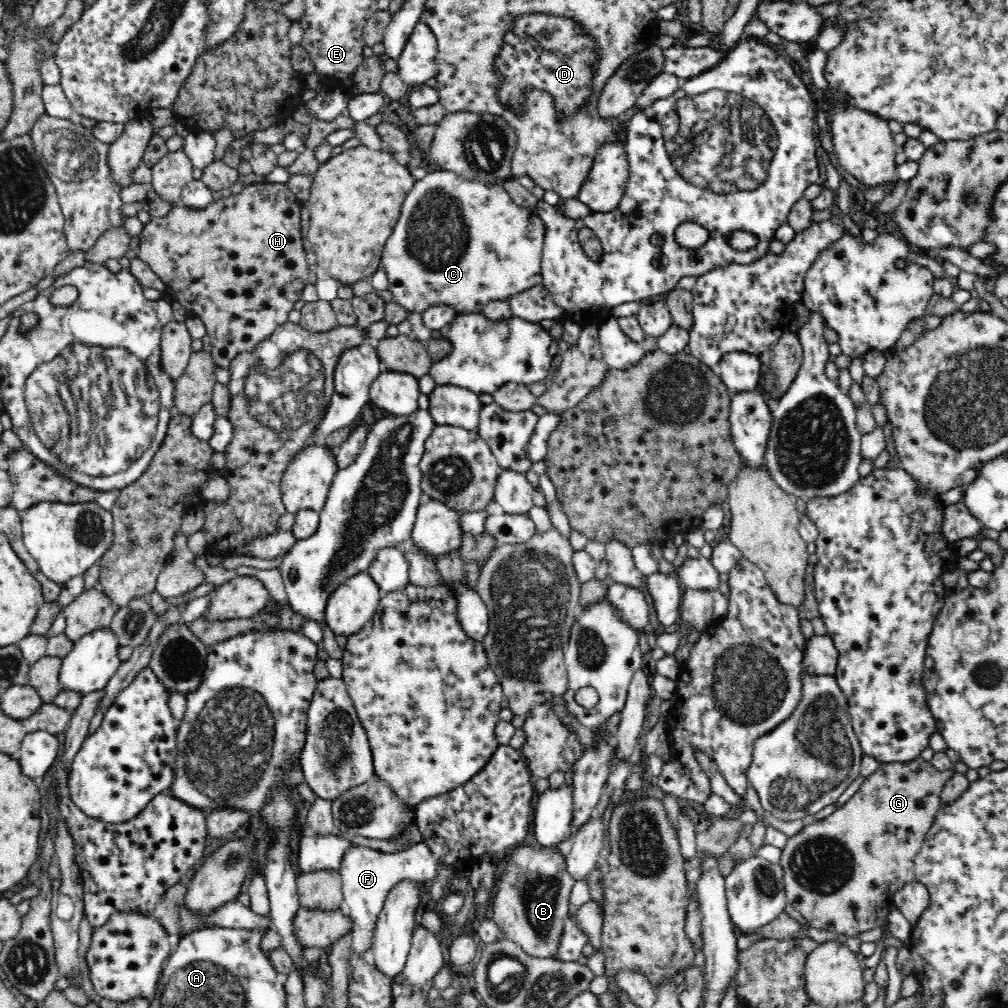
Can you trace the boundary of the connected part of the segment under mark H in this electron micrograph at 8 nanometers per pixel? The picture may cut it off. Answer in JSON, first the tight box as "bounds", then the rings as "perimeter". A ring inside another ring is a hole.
{"bounds":[136,183,310,368],"perimeter":[[[253,183],[245,187],[240,194],[234,194],[230,198],[221,198],[217,202],[201,209],[185,206],[173,206],[166,216],[162,218],[151,217],[151,221],[143,226],[139,236],[139,246],[136,253],[140,260],[150,266],[152,272],[174,292],[174,300],[180,302],[186,310],[194,312],[197,318],[204,321],[207,335],[211,338],[210,354],[217,367],[230,368],[232,360],[240,355],[240,352],[252,352],[254,348],[266,340],[281,324],[288,321],[288,312],[294,308],[297,300],[301,299],[302,291],[310,282],[310,266],[306,261],[307,241],[304,237],[306,226],[306,214],[301,208],[301,201],[291,192],[286,184],[261,184]]]}

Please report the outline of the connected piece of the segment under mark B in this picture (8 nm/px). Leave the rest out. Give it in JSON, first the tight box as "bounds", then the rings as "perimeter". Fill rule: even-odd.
{"bounds":[494,845,576,959],"perimeter":[[[524,845],[504,854],[506,862],[499,868],[495,886],[494,923],[507,940],[529,956],[554,959],[564,933],[564,920],[569,914],[569,897],[576,881],[566,869],[565,856],[556,846]]]}

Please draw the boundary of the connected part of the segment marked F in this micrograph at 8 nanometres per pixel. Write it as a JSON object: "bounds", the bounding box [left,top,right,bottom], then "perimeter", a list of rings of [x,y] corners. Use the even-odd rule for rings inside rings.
{"bounds":[339,841,437,955],"perimeter":[[[420,841],[408,849],[396,853],[383,853],[369,847],[352,846],[346,850],[339,872],[342,878],[344,909],[352,918],[353,931],[351,932],[353,951],[355,954],[369,955],[375,940],[375,928],[379,913],[383,910],[386,898],[402,880],[418,882],[433,881],[437,874],[437,862],[433,852]]]}

